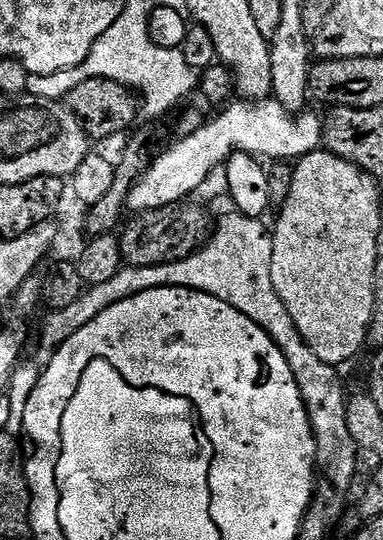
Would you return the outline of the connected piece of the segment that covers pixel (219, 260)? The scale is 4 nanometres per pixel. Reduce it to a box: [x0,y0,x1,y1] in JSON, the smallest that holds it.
[41,210,359,490]

